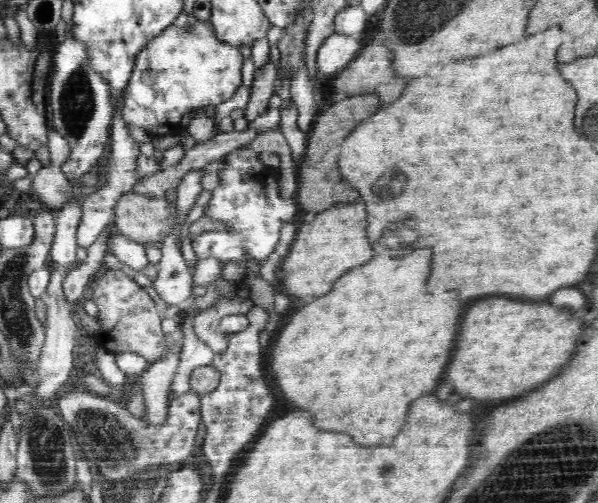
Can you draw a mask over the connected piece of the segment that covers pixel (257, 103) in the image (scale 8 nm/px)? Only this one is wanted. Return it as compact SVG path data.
M269 59L266 67L256 69L250 87L250 98L244 109L244 118L253 122L268 110L269 99L273 97L273 81L277 77L275 65Z

